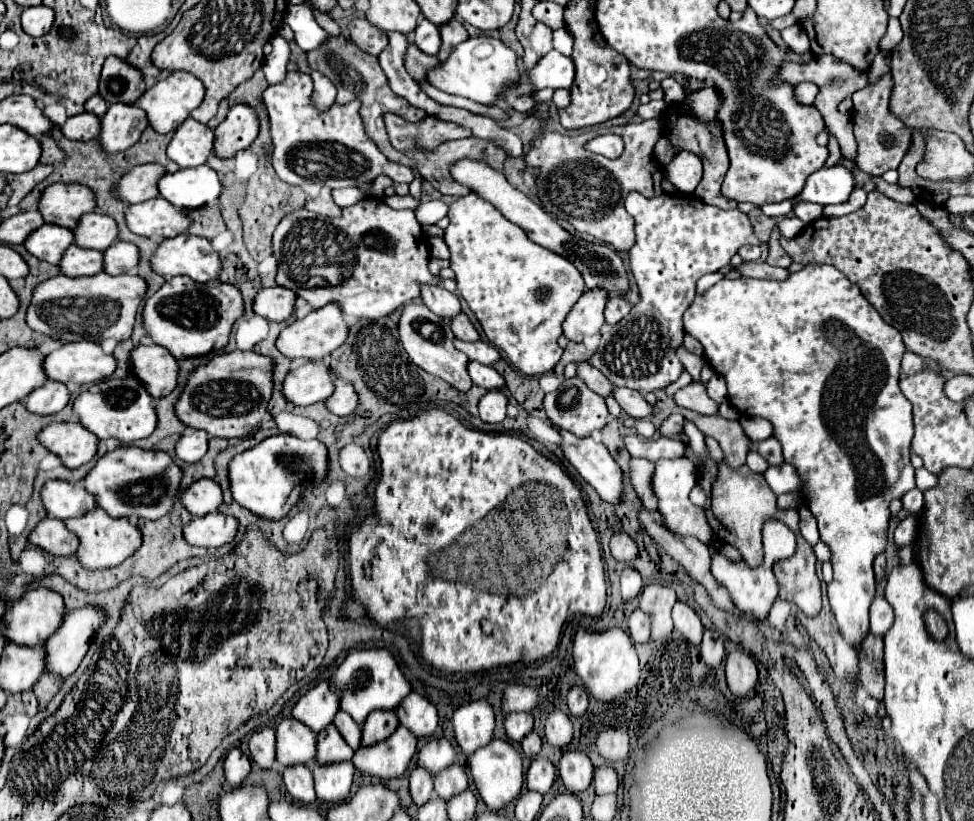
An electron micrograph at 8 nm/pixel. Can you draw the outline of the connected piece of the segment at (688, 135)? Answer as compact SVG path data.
M670 103L666 107L666 111L662 113L662 123L664 123L664 135L668 137L670 145L678 145L678 139L684 139L684 149L696 153L702 159L704 177L702 177L698 189L694 191L696 197L700 197L704 203L710 203L710 205L716 205L722 209L736 209L738 207L736 201L730 201L720 193L722 179L728 171L728 153L726 153L726 143L722 139L722 125L716 119L708 121L708 123L698 121L684 103Z

